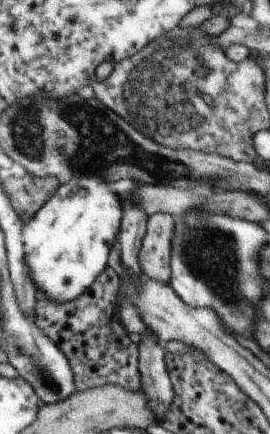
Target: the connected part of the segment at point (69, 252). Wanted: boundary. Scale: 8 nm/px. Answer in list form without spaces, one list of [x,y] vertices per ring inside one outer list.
[[[89,176],[73,179],[61,185],[53,198],[48,200],[25,224],[23,229],[25,262],[37,287],[39,297],[42,295],[49,301],[58,303],[75,301],[76,298],[89,291],[101,273],[108,268],[111,248],[116,245],[122,229],[124,205],[119,195],[109,190],[107,184],[98,178],[89,178]]]

